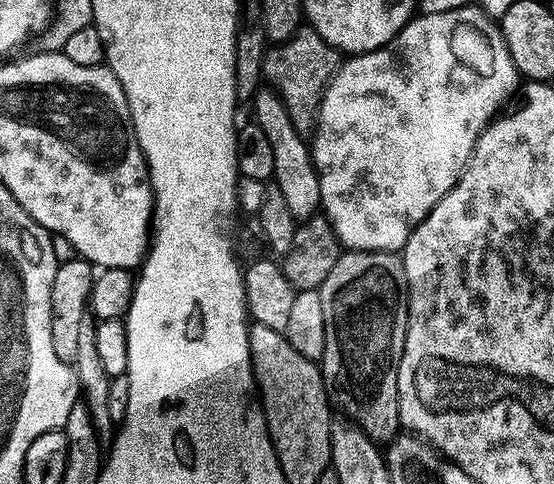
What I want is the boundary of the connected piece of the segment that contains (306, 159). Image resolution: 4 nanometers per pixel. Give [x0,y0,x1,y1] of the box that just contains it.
[250,87,321,222]

